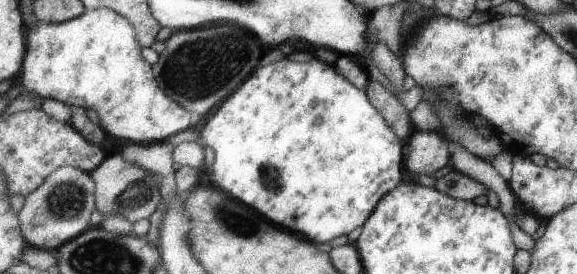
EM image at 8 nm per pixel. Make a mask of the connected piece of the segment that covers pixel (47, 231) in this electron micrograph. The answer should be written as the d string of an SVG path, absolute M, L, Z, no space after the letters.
M62 166L54 170L32 194L25 197L24 205L17 216L28 245L56 250L89 228L88 221L94 210L95 183L91 175L72 166Z

